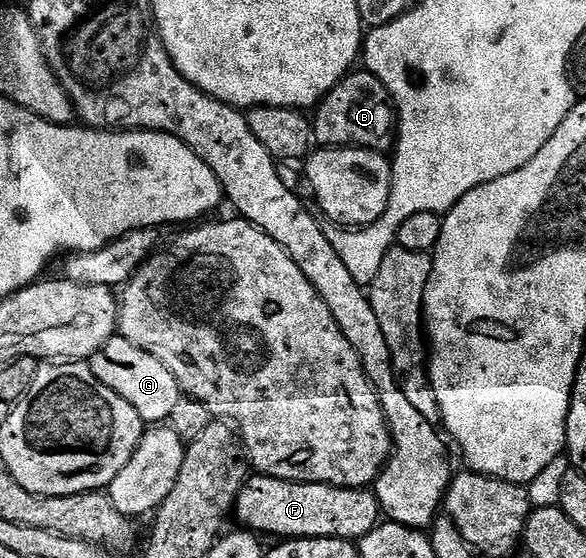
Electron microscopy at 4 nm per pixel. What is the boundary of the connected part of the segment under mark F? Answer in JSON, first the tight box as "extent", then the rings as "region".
{"extent":[236,474,380,539],"region":[[[251,474],[240,489],[236,514],[243,528],[255,533],[291,539],[363,539],[380,522],[380,508],[373,490],[333,487],[327,483],[297,483],[271,475]]]}

